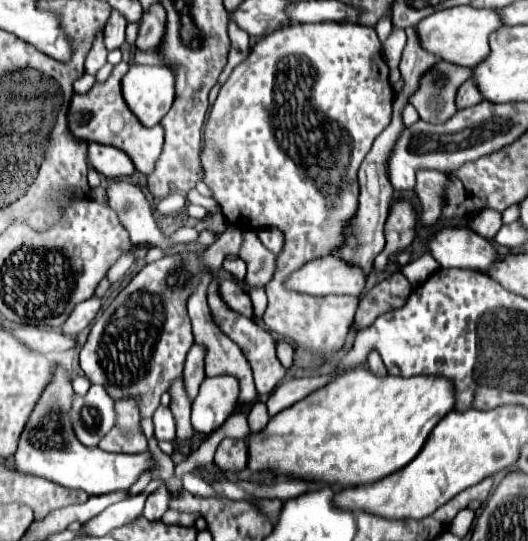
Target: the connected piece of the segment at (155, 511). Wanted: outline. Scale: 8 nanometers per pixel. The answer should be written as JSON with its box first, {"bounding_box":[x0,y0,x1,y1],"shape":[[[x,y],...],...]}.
{"bounding_box":[142,486,170,520],"shape":[[[160,486],[146,498],[146,506],[142,514],[148,520],[160,520],[162,514],[168,510],[168,506],[170,506],[170,492],[164,486]]]}

